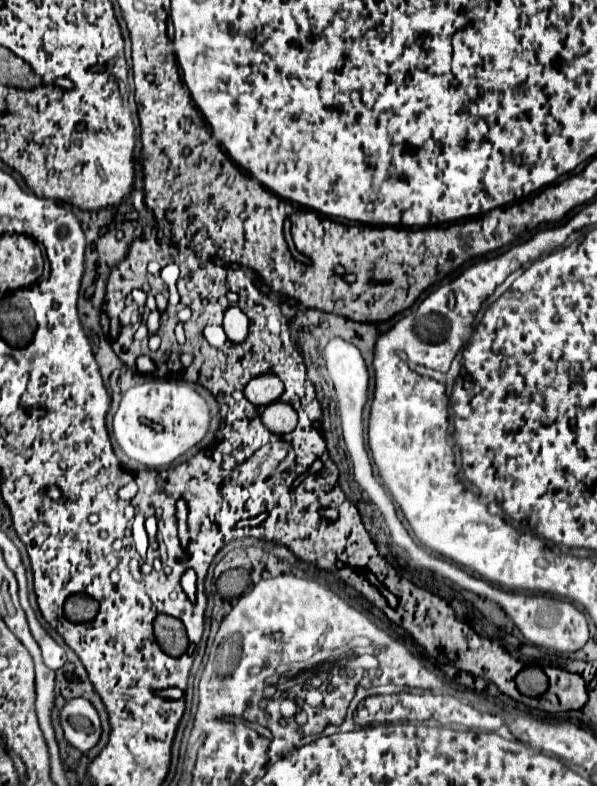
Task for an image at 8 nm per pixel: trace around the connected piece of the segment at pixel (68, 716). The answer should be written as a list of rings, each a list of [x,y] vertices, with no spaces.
[[[74,698],[62,708],[60,724],[64,728],[66,740],[80,752],[92,750],[102,736],[102,724],[98,712],[84,698]]]

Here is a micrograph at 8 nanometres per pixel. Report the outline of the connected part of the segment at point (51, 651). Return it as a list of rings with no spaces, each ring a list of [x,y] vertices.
[[[44,630],[44,662],[52,670],[60,670],[66,664],[64,648]]]

